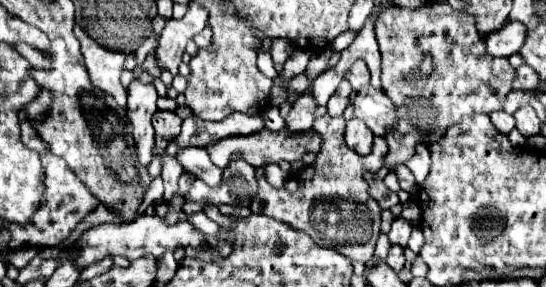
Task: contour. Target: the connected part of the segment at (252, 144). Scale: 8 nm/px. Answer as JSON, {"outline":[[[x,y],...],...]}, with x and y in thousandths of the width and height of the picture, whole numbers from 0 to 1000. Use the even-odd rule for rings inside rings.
{"outline":[[[476,453],[469,467],[454,467],[454,474],[425,474],[425,481],[414,481],[414,488],[403,488],[399,502],[392,509],[381,509],[381,530],[388,544],[388,564],[403,585],[410,585],[418,564],[421,564],[421,537],[425,530],[443,530],[447,537],[447,557],[458,564],[462,578],[484,578],[484,571],[498,571],[498,564],[538,564],[538,557],[549,557],[557,551],[560,537],[582,537],[590,516],[590,474],[579,460],[579,453],[560,453],[560,460],[524,460],[516,467],[513,460],[498,460],[498,453]]]}

